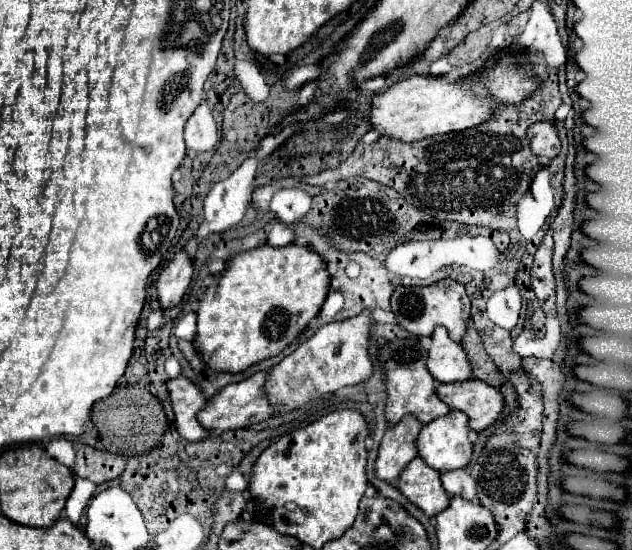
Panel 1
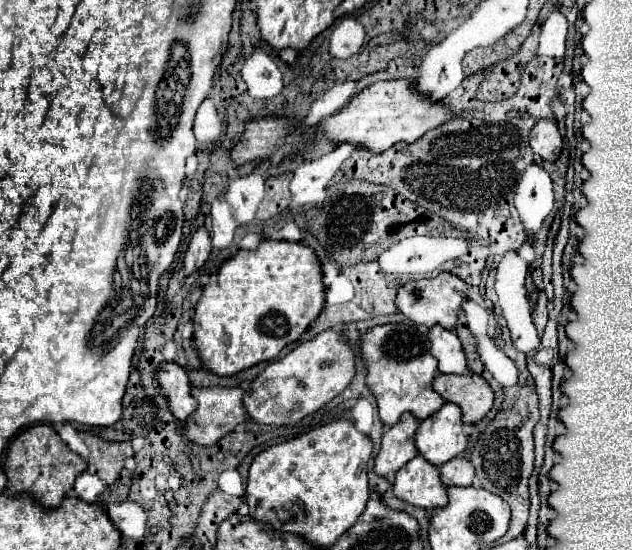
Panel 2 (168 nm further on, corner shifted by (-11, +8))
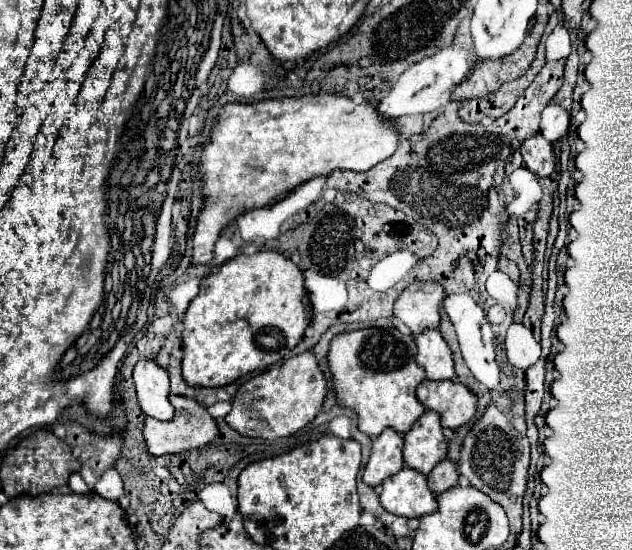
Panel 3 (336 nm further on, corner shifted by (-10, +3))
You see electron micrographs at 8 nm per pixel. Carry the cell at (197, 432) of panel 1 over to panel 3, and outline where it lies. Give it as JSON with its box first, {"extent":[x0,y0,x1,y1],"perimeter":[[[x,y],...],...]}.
{"extent":[134,360,176,420],"perimeter":[[[140,360],[134,368],[134,384],[138,404],[146,416],[156,420],[172,420],[176,410],[170,404],[170,376],[154,360]]]}

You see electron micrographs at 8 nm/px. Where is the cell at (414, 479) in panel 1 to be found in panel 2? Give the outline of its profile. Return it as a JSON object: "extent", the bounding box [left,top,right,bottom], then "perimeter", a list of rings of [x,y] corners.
{"extent":[393,455,447,511],"perimeter":[[[421,455],[413,457],[399,469],[393,481],[393,493],[401,501],[413,503],[415,507],[423,507],[427,511],[447,503],[445,485],[439,479],[437,467],[425,461]]]}

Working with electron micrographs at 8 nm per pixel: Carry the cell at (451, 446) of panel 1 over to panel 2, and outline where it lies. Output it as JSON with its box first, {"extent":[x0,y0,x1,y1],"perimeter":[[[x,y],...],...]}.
{"extent":[415,403,467,465],"perimeter":[[[445,403],[439,411],[423,419],[415,431],[415,447],[433,465],[443,465],[461,455],[467,447],[461,411],[455,403]]]}

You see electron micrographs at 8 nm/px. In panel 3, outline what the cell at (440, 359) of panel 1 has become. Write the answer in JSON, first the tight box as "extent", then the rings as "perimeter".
{"extent":[416,330,454,380],"perimeter":[[[426,330],[416,336],[418,364],[426,370],[428,380],[452,380],[454,378],[454,360],[452,350],[442,338],[440,330]]]}

